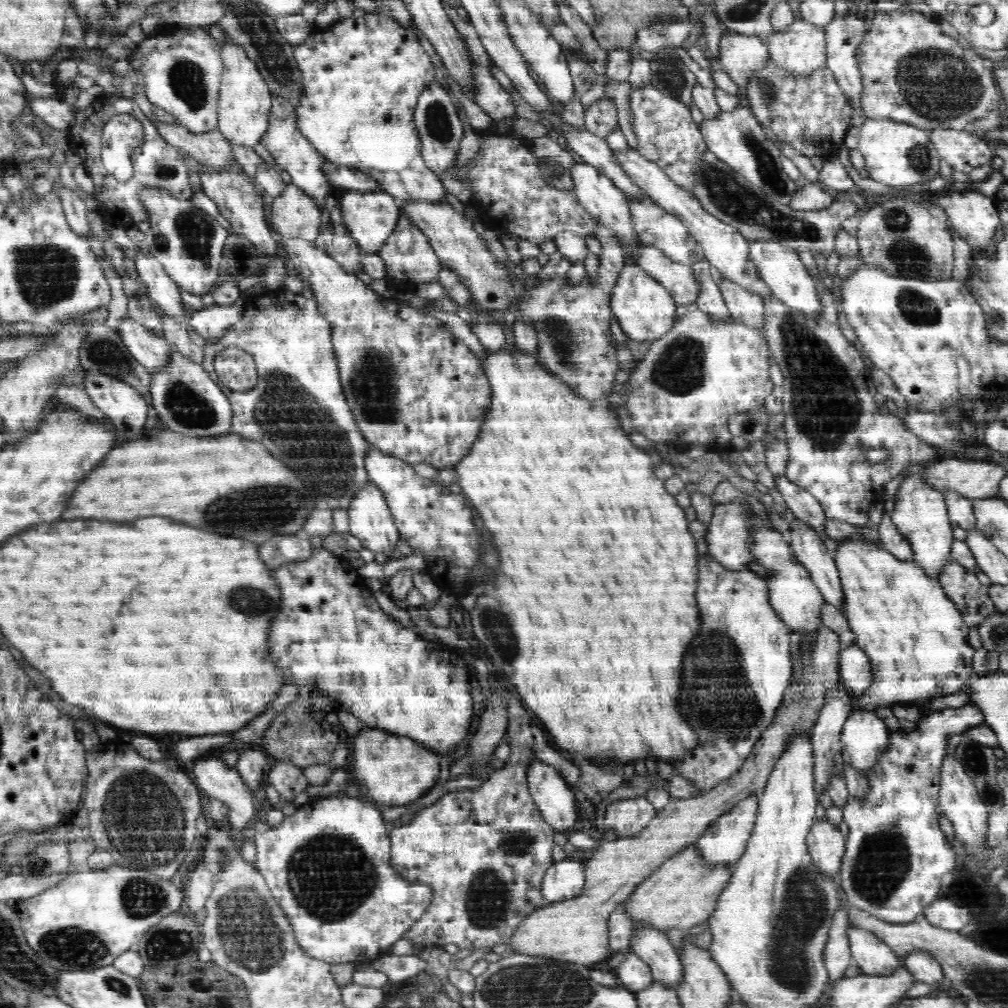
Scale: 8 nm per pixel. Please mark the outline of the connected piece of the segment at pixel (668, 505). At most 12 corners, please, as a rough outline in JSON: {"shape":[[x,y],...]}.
{"shape":[[486,350],[475,639],[564,756],[674,764],[696,542],[608,398]]}

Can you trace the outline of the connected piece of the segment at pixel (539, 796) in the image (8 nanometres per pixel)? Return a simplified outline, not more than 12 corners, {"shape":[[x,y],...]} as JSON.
{"shape":[[531,762],[527,785],[554,830],[578,822],[573,790],[552,765]]}

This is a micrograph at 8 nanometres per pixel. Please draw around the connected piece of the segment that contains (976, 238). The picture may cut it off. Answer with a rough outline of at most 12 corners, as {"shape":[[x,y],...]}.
{"shape":[[980,191],[941,199],[958,237],[982,253],[1001,220]]}

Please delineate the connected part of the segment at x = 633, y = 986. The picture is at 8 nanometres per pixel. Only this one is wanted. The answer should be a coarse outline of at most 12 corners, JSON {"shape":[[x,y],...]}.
{"shape":[[630,953],[614,970],[620,986],[637,992],[654,981],[649,966]]}

